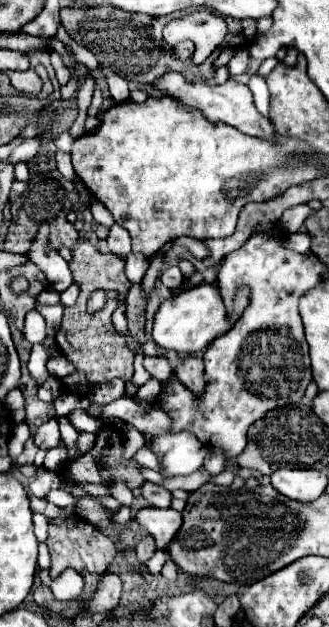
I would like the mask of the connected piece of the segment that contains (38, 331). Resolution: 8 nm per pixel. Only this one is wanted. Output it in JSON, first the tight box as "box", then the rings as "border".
{"box":[23,312,45,344],"border":[[[37,312],[37,314],[29,314],[27,318],[31,318],[33,316],[33,322],[37,322],[37,326],[25,326],[25,332],[23,332],[23,336],[31,342],[31,344],[37,344],[37,342],[43,342],[45,340],[45,320],[43,320],[43,316]]]}

